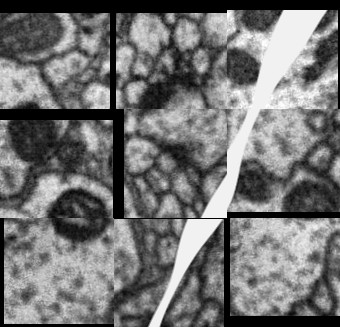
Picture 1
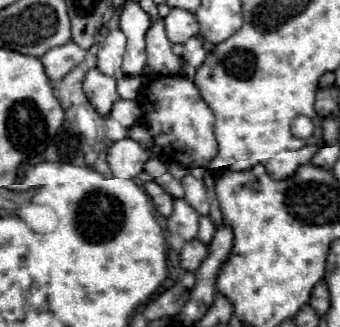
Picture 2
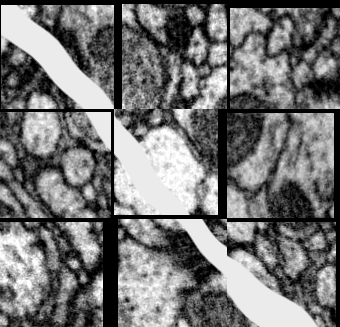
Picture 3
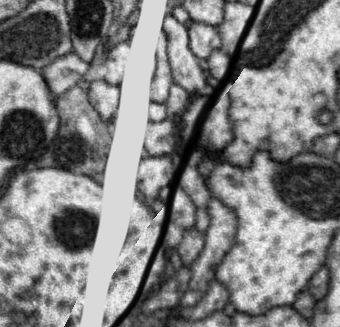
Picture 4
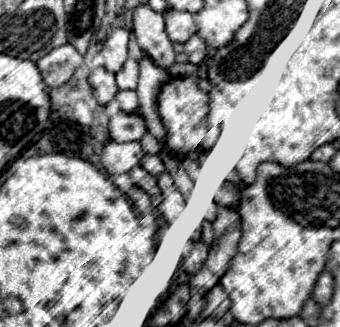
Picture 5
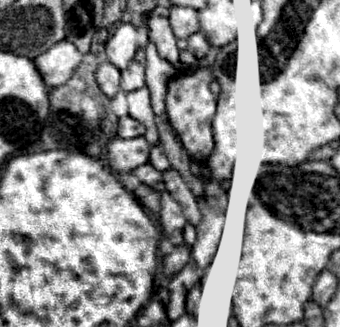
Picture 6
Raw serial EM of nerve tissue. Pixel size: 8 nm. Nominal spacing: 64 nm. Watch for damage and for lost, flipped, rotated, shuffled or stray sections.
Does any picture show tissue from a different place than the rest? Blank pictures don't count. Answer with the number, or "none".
3

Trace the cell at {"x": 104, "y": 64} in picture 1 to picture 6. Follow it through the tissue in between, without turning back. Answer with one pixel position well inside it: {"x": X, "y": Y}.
{"x": 121, "y": 48}

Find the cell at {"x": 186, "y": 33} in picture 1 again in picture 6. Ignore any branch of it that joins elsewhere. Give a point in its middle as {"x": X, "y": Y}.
{"x": 184, "y": 23}

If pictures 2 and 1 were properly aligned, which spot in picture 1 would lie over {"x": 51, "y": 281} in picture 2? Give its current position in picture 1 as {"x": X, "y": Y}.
{"x": 34, "y": 273}

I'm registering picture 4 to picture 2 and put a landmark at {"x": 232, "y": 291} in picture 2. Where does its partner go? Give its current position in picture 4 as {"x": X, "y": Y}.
{"x": 229, "y": 280}

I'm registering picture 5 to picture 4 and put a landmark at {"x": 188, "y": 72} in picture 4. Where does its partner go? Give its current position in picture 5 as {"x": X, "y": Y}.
{"x": 161, "y": 56}

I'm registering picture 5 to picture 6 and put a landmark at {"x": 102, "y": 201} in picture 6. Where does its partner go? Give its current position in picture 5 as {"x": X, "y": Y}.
{"x": 98, "y": 202}

